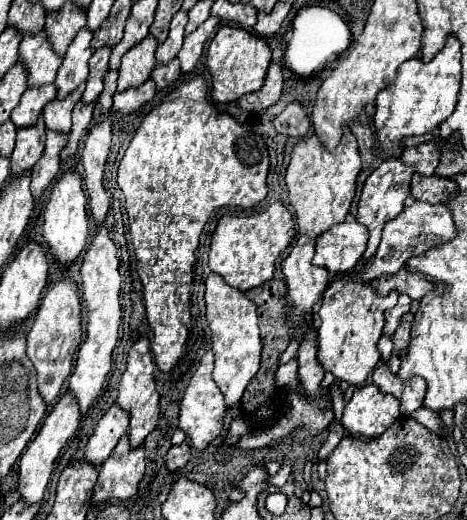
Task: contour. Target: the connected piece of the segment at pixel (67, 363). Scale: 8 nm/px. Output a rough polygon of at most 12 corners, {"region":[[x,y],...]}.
{"region":[[54,283],[26,355],[48,407],[82,341],[76,285]]}

